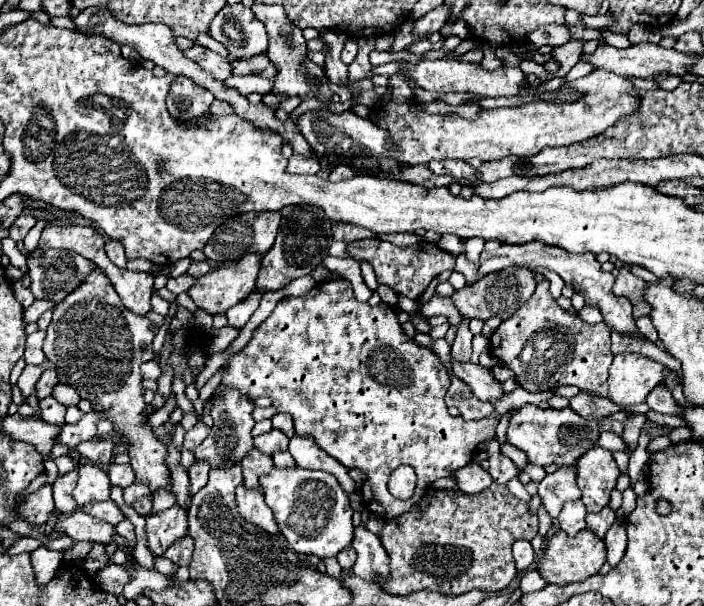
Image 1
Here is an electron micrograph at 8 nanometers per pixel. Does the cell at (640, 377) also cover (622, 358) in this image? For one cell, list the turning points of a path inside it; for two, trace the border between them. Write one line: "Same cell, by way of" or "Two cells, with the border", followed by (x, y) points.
Same cell, by way of (626, 368)

